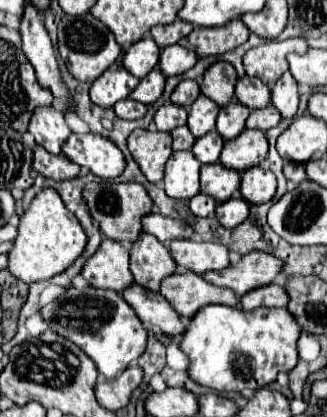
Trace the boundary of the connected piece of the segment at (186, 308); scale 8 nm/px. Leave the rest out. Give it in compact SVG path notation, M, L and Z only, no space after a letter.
M184 271L170 275L160 283L160 293L172 303L176 313L184 319L190 319L200 307L210 303L222 303L222 305L238 305L238 299L232 289L216 287L208 281L204 281L194 271Z

